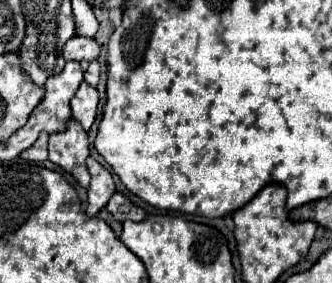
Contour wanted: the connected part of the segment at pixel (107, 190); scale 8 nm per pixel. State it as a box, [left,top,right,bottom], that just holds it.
[87,157,115,217]

